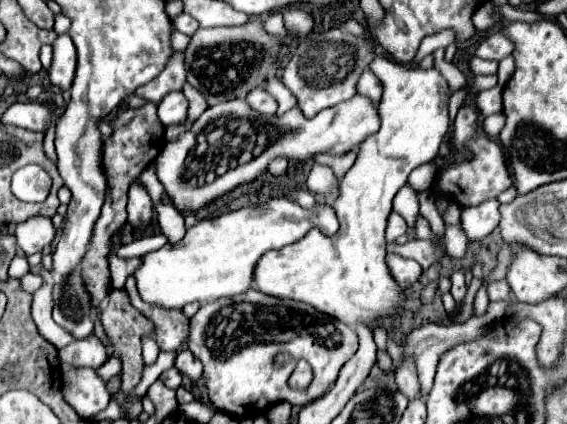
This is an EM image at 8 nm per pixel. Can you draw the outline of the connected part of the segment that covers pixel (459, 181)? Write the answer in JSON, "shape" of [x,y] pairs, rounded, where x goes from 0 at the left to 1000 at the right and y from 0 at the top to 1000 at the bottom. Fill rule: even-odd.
{"shape":[[[815,250],[808,259],[808,274],[801,283],[801,307],[797,307],[797,340],[808,349],[804,377],[787,392],[787,401],[776,401],[769,443],[780,462],[797,467],[797,476],[811,486],[843,486],[854,472],[875,467],[882,453],[903,439],[903,420],[896,410],[892,382],[889,382],[889,358],[885,349],[868,335],[857,316],[847,316],[847,292],[843,292],[843,264],[832,250]],[[822,363],[832,363],[832,377],[822,377]]]}

